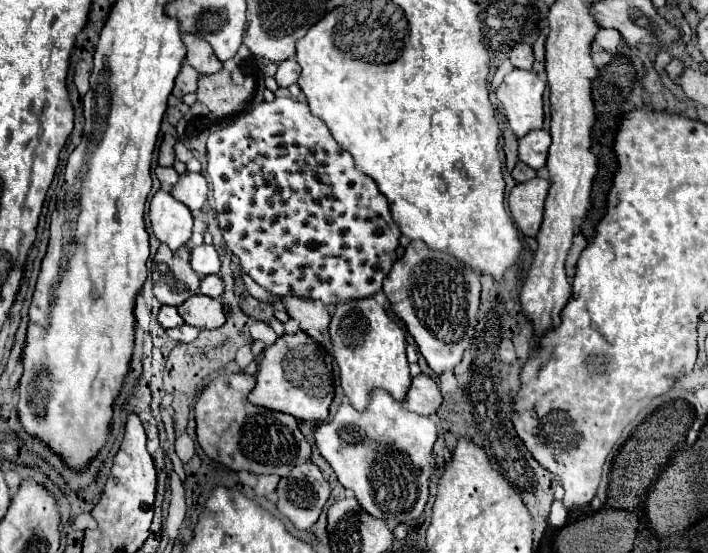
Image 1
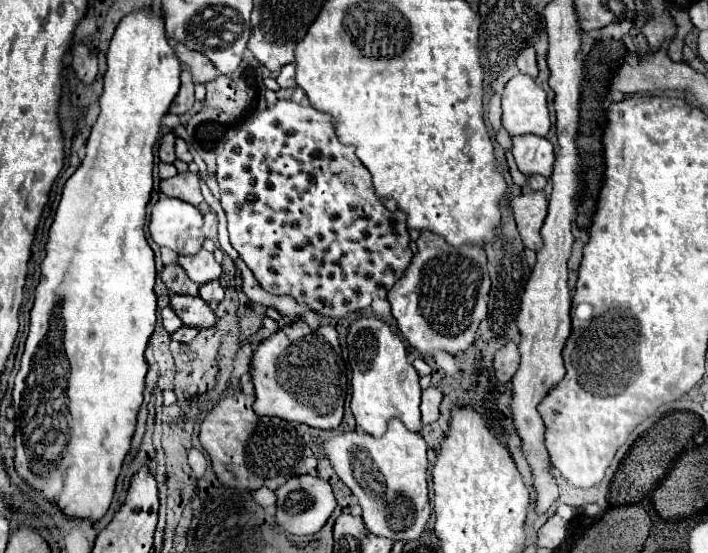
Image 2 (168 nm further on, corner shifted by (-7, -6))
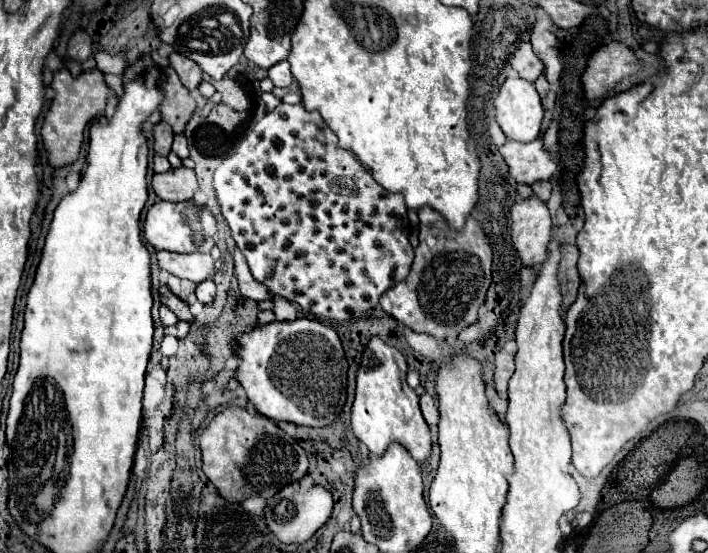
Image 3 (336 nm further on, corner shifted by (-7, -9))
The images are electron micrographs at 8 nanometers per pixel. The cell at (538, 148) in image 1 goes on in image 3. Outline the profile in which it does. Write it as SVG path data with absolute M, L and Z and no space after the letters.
M535 139L529 143L507 141L501 149L505 163L509 165L509 175L517 183L533 185L535 181L547 181L557 171L549 153L543 149L543 141Z

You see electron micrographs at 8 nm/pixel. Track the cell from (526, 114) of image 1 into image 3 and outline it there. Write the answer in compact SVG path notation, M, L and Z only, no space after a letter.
M507 77L493 99L495 119L507 139L533 141L539 137L543 107L531 81Z

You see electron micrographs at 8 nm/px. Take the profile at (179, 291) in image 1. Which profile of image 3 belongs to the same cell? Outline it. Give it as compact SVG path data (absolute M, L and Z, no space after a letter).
M169 275L169 277L167 277L167 285L169 285L169 289L171 289L179 299L183 299L187 305L191 305L191 303L197 301L197 299L195 299L195 283L191 283L191 281L187 281L187 279L179 279L179 277Z

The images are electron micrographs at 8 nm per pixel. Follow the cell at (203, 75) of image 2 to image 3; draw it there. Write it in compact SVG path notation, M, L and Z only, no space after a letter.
M171 53L169 55L169 65L177 71L181 83L193 91L197 89L197 85L203 81L203 71L197 69L197 63L193 63L189 57L181 55L181 53Z

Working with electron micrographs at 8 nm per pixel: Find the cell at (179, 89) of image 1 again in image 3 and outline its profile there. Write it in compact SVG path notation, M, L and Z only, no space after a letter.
M171 67L161 71L161 89L165 89L165 99L161 101L161 117L167 121L175 133L183 133L191 115L195 113L195 99L185 91L177 73Z

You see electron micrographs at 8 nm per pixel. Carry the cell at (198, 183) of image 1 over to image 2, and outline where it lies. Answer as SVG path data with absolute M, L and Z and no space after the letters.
M185 172L185 174L177 174L173 178L161 180L161 192L165 196L189 202L193 206L199 206L205 200L201 194L199 174L193 174L193 172Z

